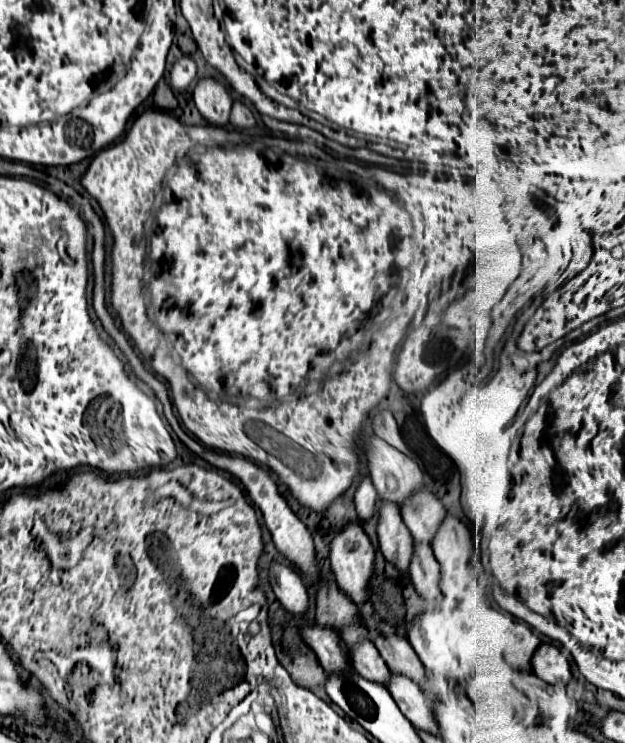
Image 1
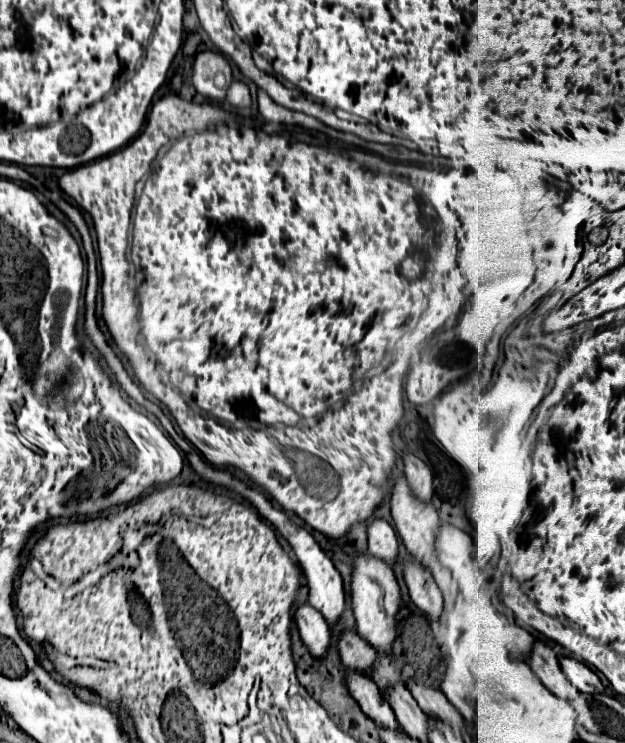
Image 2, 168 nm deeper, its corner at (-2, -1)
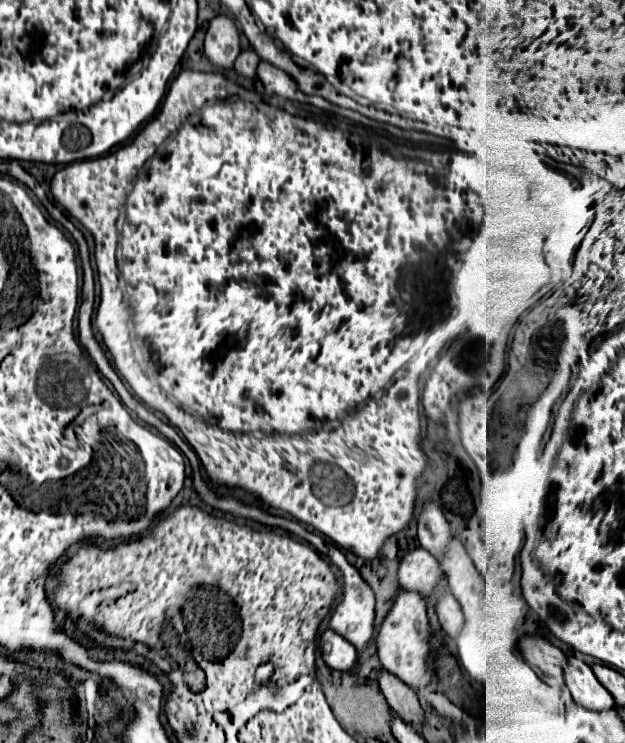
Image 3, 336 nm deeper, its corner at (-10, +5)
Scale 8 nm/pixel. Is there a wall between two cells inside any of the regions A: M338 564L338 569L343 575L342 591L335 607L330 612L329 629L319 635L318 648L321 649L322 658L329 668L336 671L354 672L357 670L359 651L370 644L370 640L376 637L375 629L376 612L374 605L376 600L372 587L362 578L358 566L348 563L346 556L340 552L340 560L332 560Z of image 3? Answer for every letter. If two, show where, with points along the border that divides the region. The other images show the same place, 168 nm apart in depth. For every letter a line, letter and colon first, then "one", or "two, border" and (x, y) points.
A: two, border (329, 629), (348, 641), (358, 651)

